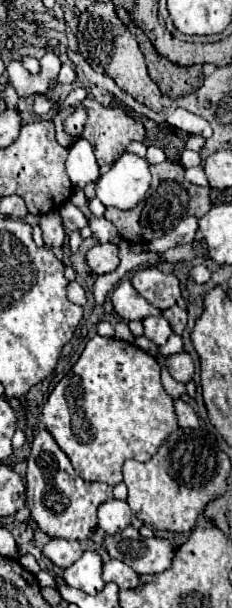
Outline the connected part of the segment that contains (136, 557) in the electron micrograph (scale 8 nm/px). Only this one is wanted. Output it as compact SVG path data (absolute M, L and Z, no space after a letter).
M132 525L106 537L106 547L112 559L132 567L140 575L154 575L170 569L174 559L174 545L162 537L142 537Z

